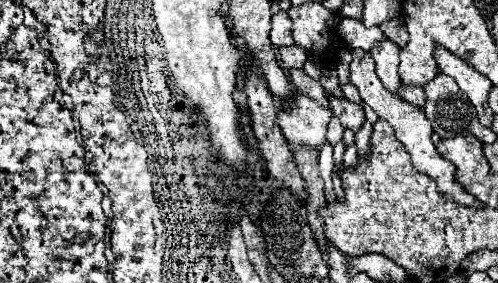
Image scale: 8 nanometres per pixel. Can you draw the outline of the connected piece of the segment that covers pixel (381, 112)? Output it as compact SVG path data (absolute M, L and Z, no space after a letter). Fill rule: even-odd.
M352 50L352 62L350 62L350 84L354 84L364 100L364 104L368 104L382 120L386 120L392 128L394 128L394 134L396 138L404 144L404 148L408 150L408 154L412 156L412 164L416 170L428 174L436 184L438 184L438 192L448 198L448 200L454 200L458 204L466 204L466 206L474 206L474 208L482 208L482 204L472 198L464 188L462 184L458 184L456 180L456 168L450 160L442 158L436 150L436 146L432 144L432 126L430 122L426 120L424 112L420 112L418 108L406 104L400 96L396 94L390 94L380 78L376 76L374 72L374 58L370 56L370 52L364 52L364 50Z

